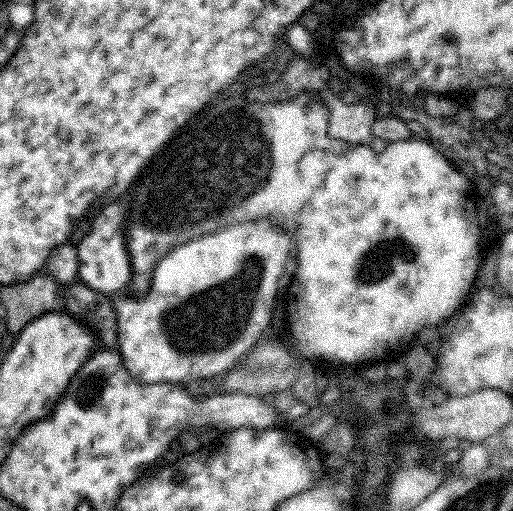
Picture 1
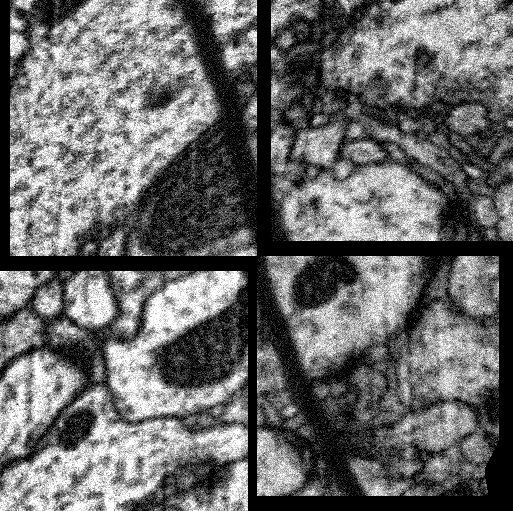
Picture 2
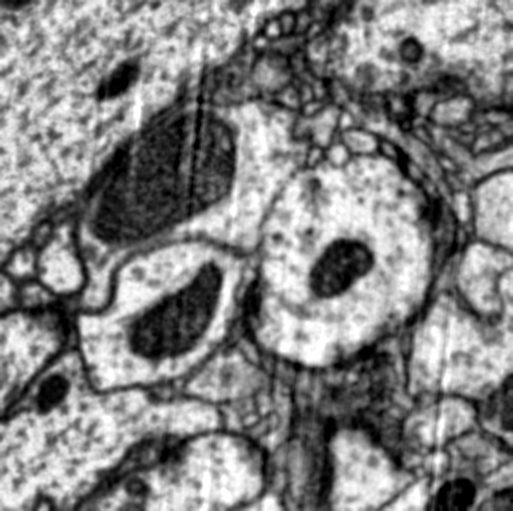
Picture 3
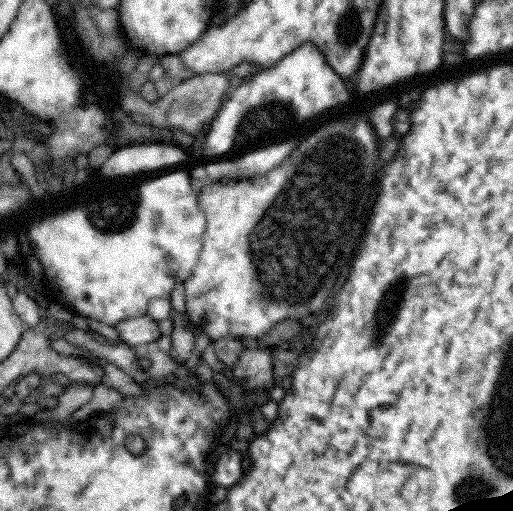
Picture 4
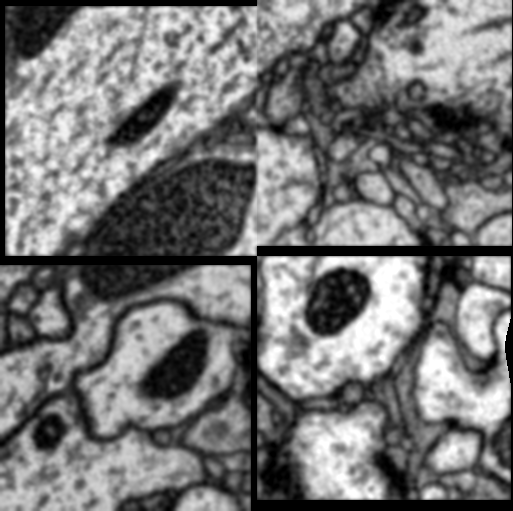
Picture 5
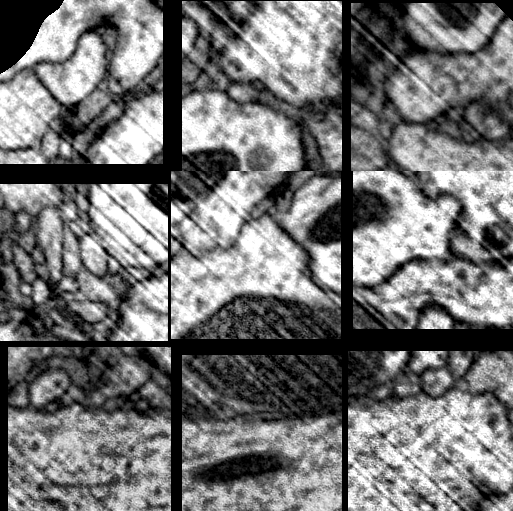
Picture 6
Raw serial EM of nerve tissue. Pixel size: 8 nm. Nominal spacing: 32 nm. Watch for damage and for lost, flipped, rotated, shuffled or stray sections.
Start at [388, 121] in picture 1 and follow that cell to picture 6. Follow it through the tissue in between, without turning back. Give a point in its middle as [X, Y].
[94, 256]

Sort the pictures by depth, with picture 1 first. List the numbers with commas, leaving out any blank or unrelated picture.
1, 2, 3, 4, 5, 6

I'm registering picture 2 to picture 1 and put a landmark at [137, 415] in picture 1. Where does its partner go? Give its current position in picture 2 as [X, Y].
[126, 452]

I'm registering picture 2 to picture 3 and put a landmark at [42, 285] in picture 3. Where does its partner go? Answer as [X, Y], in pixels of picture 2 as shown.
[69, 318]

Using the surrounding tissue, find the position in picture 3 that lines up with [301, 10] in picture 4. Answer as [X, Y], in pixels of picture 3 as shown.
[91, 421]

